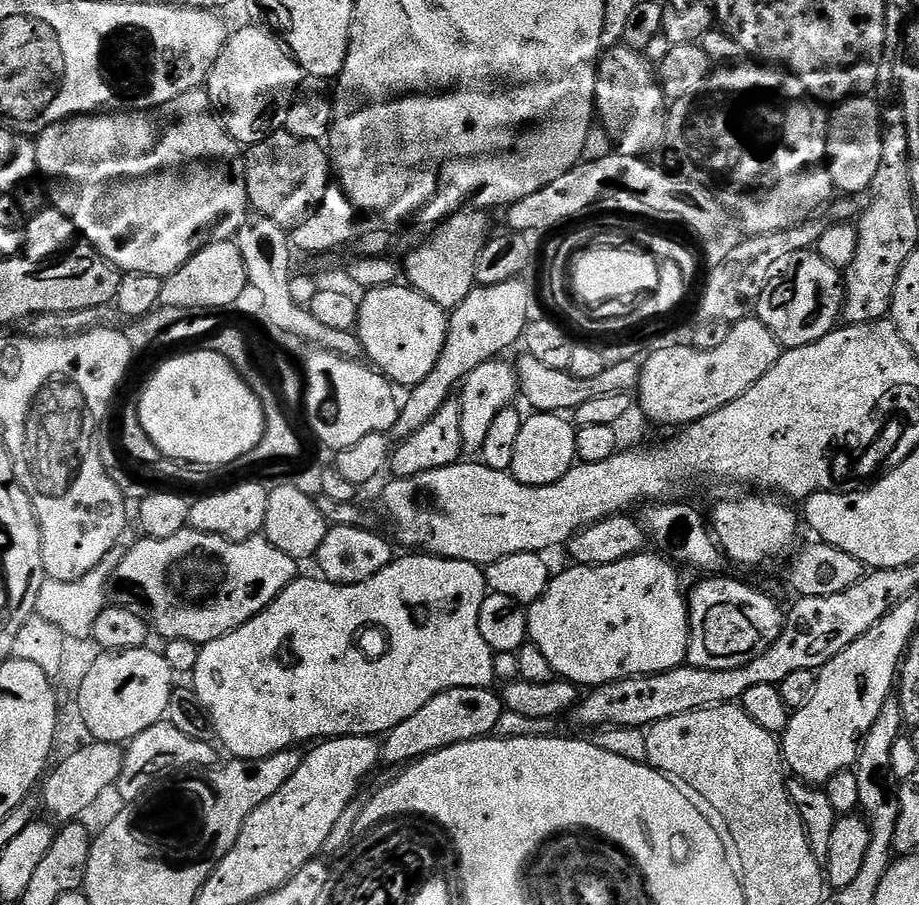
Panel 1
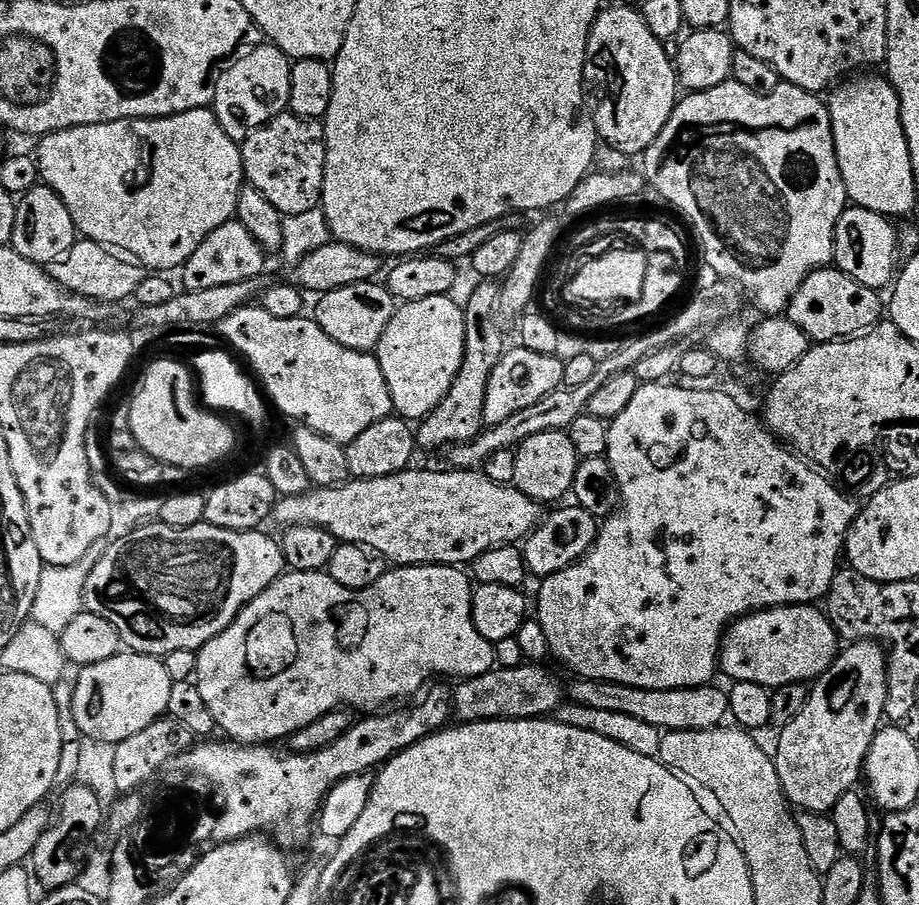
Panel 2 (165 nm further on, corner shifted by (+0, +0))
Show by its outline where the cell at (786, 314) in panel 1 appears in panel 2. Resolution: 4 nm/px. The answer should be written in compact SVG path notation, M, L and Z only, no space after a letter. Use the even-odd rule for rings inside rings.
M829 266L812 272L806 278L806 282L802 282L802 286L792 295L792 301L788 303L786 316L794 322L794 326L798 326L798 330L808 335L809 341L816 344L829 344L832 340L847 340L859 336L881 323L886 312L886 304L885 301L880 301L880 296L881 293L877 289L862 286L862 282L854 282L854 278L850 278L839 268Z

